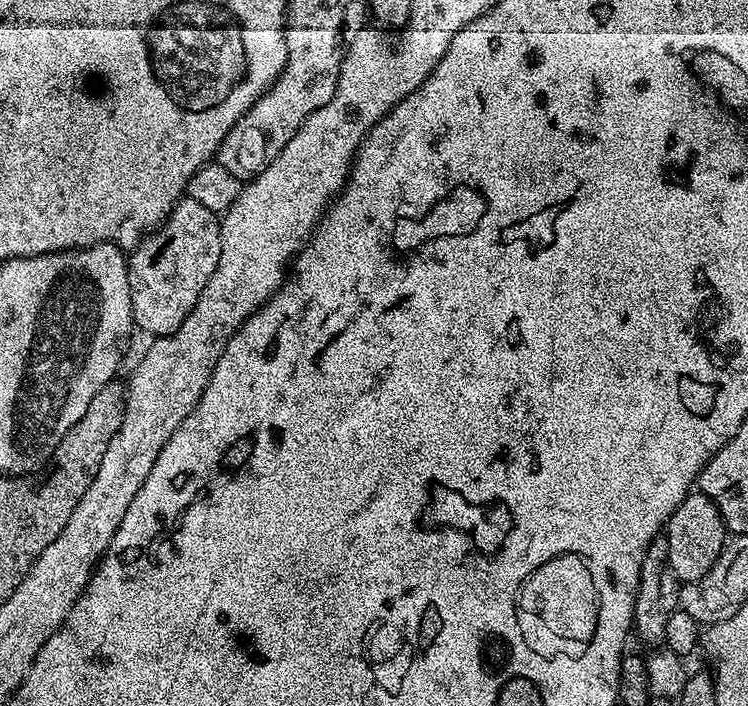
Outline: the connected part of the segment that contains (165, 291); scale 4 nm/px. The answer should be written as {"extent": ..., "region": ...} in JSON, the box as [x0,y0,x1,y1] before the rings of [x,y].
{"extent":[127,198,222,338],"region":[[[181,198],[173,204],[168,219],[131,249],[127,261],[132,323],[139,331],[141,328],[149,332],[152,338],[169,336],[182,326],[182,322],[186,322],[190,310],[194,310],[194,302],[198,302],[202,290],[206,290],[206,282],[210,282],[210,274],[214,274],[218,266],[218,258],[222,254],[220,222],[221,217],[202,206],[202,202]]]}

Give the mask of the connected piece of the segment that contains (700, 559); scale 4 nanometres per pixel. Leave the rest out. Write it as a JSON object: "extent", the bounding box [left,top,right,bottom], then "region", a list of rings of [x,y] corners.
{"extent":[664,490,728,583],"region":[[[698,490],[689,492],[688,497],[676,507],[665,525],[664,535],[667,538],[668,561],[681,583],[704,577],[713,568],[728,540],[728,531],[718,506],[714,506],[714,502]]]}

